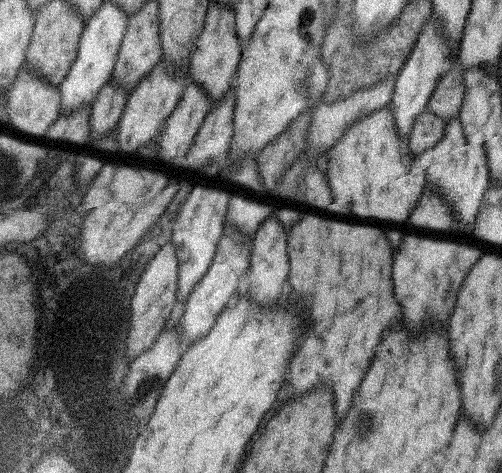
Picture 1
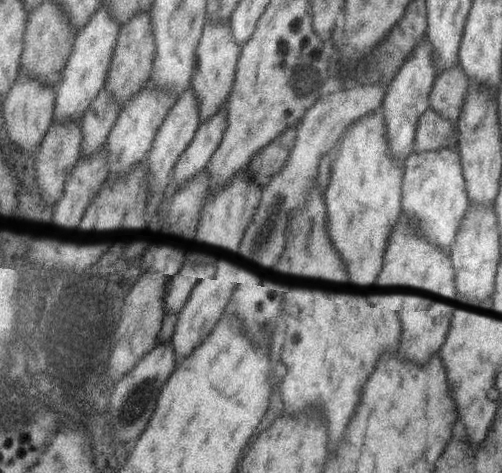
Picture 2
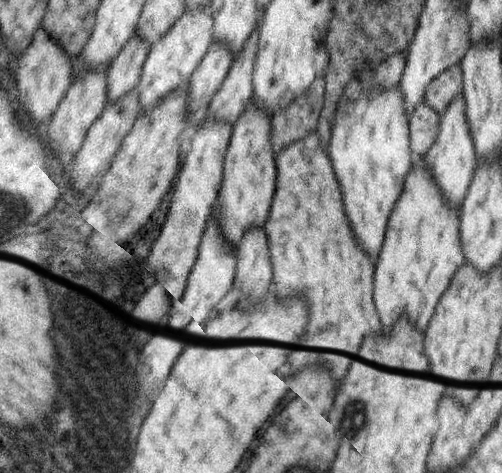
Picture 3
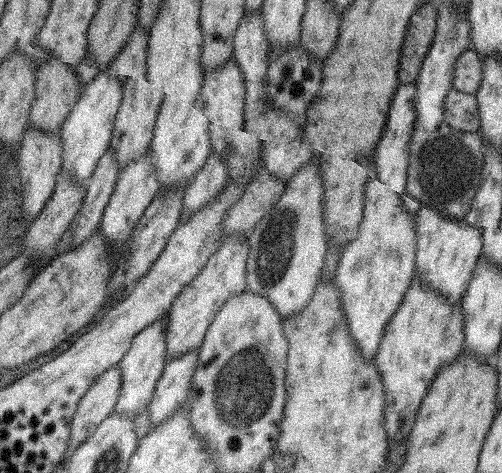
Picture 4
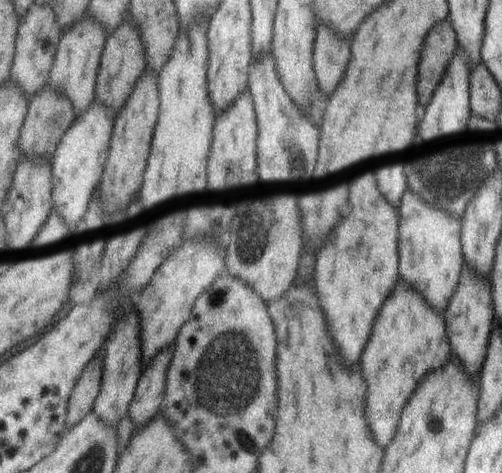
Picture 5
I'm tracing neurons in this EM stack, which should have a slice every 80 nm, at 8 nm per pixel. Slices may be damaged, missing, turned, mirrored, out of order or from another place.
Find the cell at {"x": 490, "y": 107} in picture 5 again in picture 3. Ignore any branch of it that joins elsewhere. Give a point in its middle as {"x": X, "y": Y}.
{"x": 440, "y": 93}

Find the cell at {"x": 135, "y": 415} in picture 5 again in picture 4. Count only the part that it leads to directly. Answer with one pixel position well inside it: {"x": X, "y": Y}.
{"x": 171, "y": 393}

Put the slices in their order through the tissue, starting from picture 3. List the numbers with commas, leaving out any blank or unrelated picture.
3, 1, 2, 4, 5

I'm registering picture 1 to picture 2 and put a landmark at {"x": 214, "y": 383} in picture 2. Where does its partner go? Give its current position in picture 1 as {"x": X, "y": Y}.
{"x": 212, "y": 384}

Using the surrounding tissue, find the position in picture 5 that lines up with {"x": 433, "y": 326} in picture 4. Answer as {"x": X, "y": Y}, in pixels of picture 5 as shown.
{"x": 421, "y": 312}

